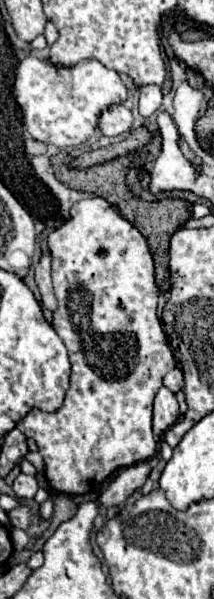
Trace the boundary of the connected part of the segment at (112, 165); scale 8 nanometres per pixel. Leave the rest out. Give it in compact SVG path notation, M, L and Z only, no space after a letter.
M114 158L110 162L104 164L96 164L90 168L72 168L68 166L68 160L56 170L56 178L74 190L82 190L82 192L90 192L96 194L100 198L104 198L106 202L110 202L114 208L118 208L118 212L130 220L140 234L144 234L144 238L148 240L152 258L154 258L154 266L156 266L156 284L162 292L166 292L170 288L170 280L168 280L168 242L172 238L172 234L186 222L190 220L190 212L192 206L186 200L176 200L176 198L164 198L164 200L154 200L154 202L142 202L140 198L132 196L132 192L126 186L126 170L120 170L120 158Z

